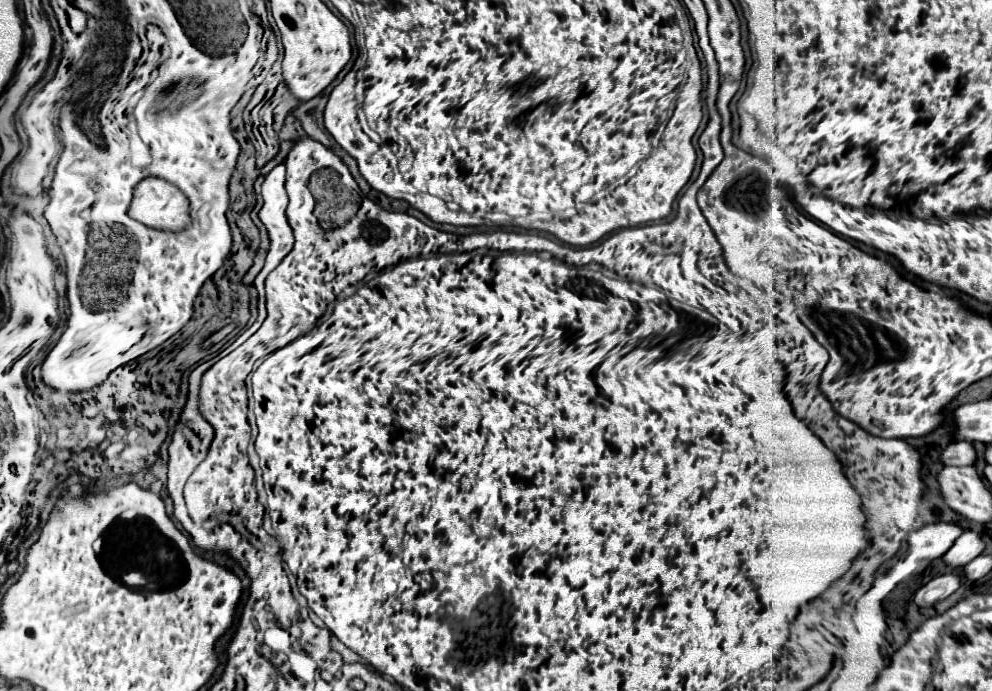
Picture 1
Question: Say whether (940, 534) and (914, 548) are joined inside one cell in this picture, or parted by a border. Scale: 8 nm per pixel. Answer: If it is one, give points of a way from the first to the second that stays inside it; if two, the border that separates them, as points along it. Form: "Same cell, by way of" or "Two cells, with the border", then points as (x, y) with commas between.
Same cell, by way of (935, 548)

